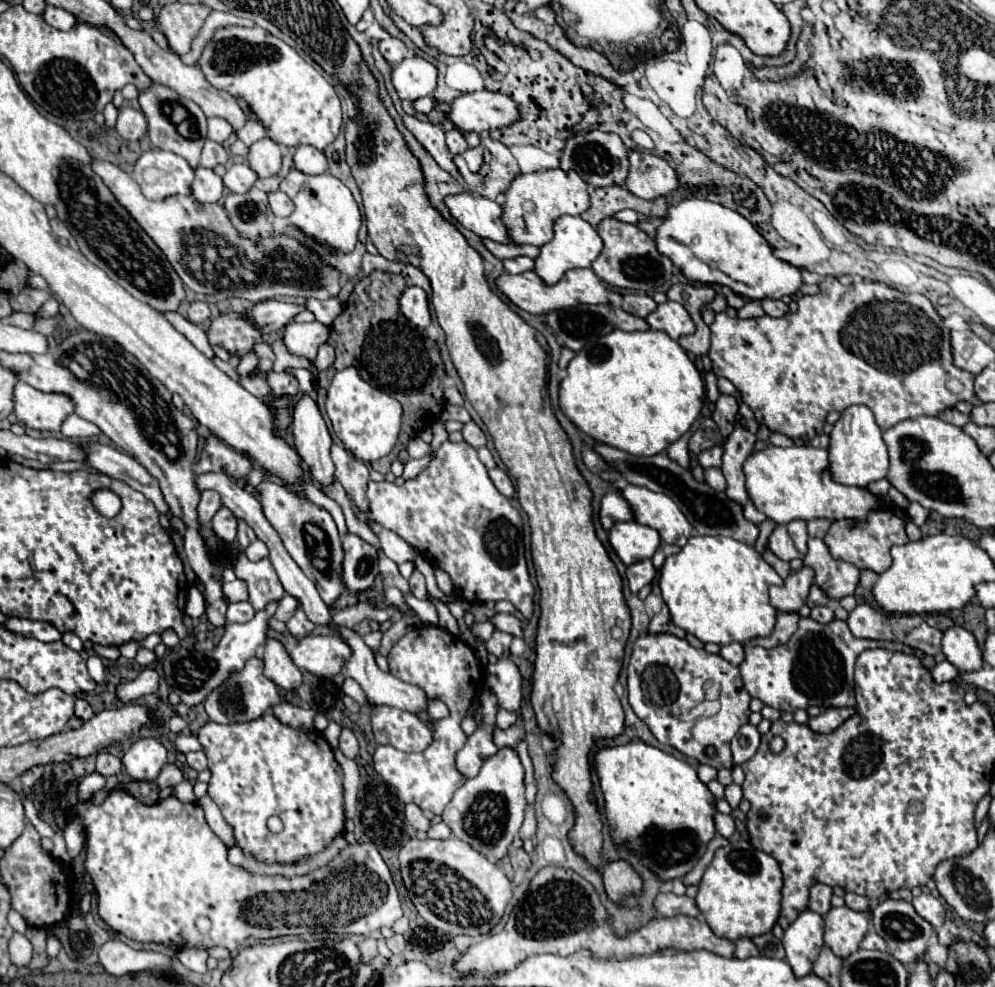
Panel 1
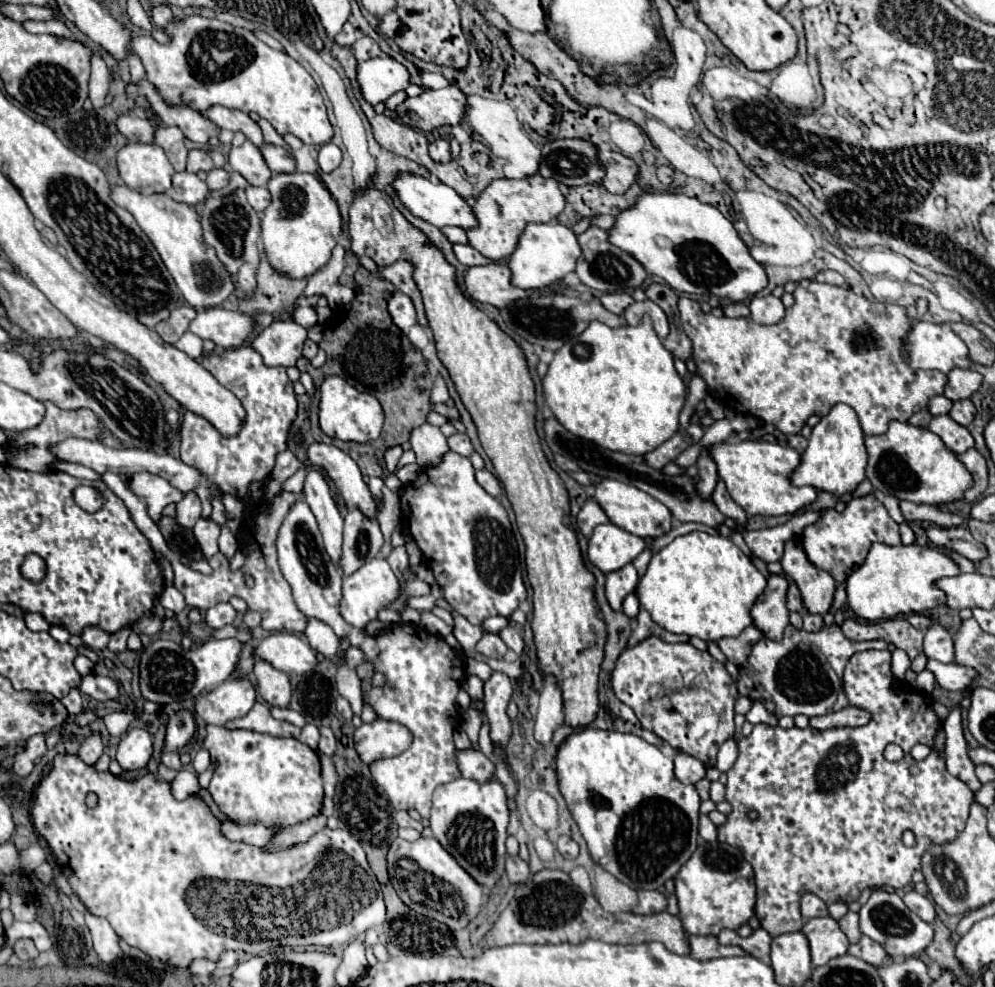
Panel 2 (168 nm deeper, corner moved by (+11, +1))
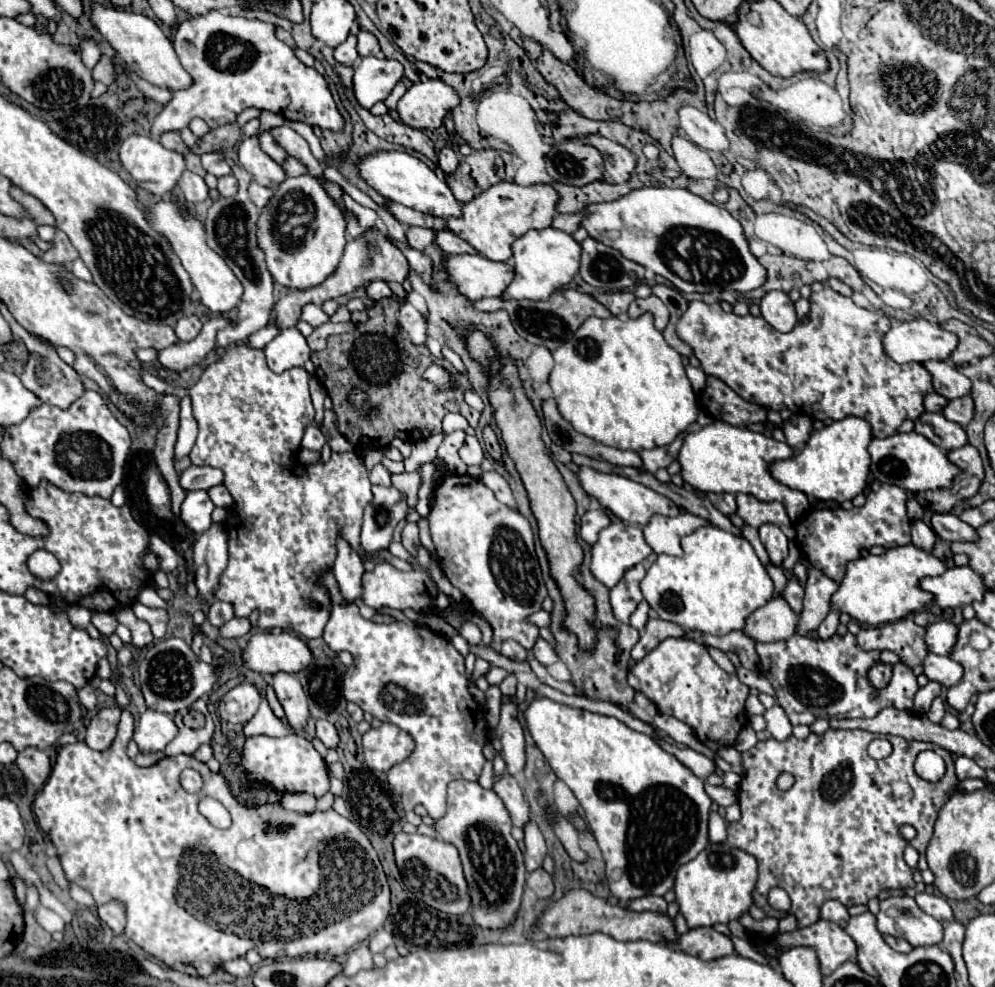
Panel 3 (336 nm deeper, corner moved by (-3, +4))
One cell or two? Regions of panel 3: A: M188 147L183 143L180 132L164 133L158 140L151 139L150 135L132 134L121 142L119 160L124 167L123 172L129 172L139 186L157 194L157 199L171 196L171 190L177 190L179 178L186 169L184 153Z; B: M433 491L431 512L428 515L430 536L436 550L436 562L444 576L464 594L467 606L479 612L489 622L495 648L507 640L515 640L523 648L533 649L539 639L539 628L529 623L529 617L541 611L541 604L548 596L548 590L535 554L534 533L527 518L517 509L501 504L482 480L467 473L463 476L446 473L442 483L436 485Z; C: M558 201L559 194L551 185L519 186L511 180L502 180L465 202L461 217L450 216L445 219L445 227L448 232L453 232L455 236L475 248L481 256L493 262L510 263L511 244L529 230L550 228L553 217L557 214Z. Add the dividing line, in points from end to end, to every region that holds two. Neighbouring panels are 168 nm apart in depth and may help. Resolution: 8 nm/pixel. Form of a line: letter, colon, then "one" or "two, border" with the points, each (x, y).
A: two, border (157, 141), (171, 151), (177, 151), (183, 155)
B: one
C: one

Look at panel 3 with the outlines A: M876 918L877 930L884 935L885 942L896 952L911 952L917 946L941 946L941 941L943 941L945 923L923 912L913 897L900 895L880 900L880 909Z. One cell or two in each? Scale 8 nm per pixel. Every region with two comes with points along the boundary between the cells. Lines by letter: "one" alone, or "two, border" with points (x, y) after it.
A: two, border (884, 935), (890, 934), (894, 937), (902, 937), (913, 947)

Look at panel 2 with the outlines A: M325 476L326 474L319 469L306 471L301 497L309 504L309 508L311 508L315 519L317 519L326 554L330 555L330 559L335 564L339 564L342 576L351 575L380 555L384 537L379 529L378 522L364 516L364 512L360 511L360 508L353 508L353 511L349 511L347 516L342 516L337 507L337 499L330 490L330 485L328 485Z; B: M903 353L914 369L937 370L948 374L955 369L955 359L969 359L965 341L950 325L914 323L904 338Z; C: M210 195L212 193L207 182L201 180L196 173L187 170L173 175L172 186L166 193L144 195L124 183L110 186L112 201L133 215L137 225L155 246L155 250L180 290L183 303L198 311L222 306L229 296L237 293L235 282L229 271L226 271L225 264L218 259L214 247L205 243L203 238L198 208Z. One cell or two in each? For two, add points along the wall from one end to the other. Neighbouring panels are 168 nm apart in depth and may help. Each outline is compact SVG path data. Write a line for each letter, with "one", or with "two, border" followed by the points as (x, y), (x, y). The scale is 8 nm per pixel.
A: two, border (344, 516), (341, 540), (339, 563)
B: one
C: two, border (166, 192), (175, 200), (186, 202), (197, 208)

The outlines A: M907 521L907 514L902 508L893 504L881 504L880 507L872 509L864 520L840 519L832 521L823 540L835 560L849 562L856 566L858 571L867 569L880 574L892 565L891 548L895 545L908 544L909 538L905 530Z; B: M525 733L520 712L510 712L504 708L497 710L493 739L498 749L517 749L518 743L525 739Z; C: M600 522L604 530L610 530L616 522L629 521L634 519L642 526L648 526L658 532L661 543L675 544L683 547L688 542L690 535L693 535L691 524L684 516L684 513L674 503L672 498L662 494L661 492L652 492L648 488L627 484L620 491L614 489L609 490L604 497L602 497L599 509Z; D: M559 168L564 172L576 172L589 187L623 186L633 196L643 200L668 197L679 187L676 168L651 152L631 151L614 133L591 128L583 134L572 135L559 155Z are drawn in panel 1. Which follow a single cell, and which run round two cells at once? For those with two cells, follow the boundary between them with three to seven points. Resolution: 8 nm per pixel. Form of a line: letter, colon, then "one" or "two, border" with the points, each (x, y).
A: one
B: two, border (518, 712), (514, 723), (504, 729), (495, 727)
C: two, border (619, 491), (619, 495), (631, 509), (633, 518)
D: two, border (631, 151), (627, 155), (628, 168), (624, 177), (625, 184)

